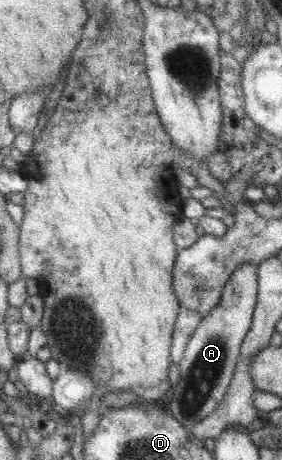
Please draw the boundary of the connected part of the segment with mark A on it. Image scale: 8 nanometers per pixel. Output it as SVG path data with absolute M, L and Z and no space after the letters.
M244 262L239 266L225 283L219 303L201 318L197 328L193 330L183 358L178 364L181 377L170 388L168 397L162 404L163 408L186 429L190 429L205 415L209 415L223 397L239 360L243 338L251 325L258 287L257 264Z

